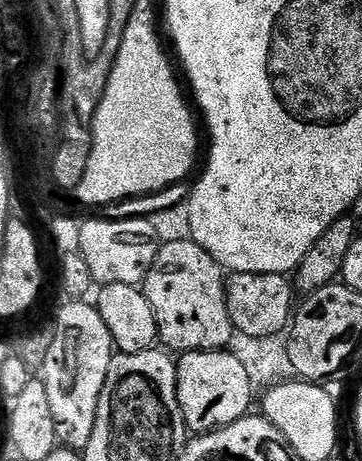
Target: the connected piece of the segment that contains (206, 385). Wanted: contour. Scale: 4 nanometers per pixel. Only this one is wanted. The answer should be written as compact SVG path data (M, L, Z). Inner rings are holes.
M231 349L189 350L179 355L176 362L178 404L182 408L184 423L193 435L221 430L245 417L252 406L254 389L245 365Z

